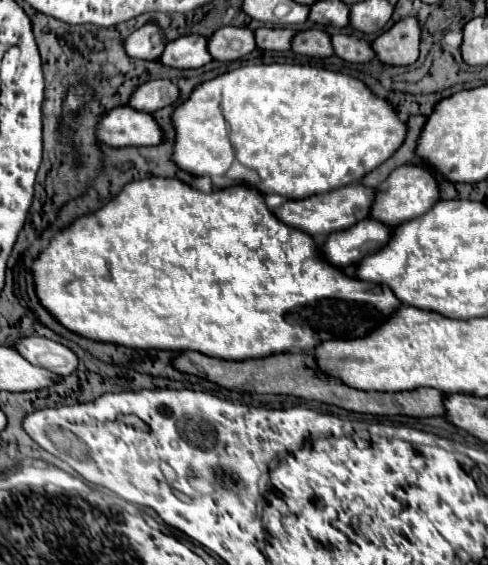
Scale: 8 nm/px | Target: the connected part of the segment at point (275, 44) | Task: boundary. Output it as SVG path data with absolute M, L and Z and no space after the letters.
M257 28L255 30L255 42L261 50L289 50L291 48L291 38L295 32L291 28Z

